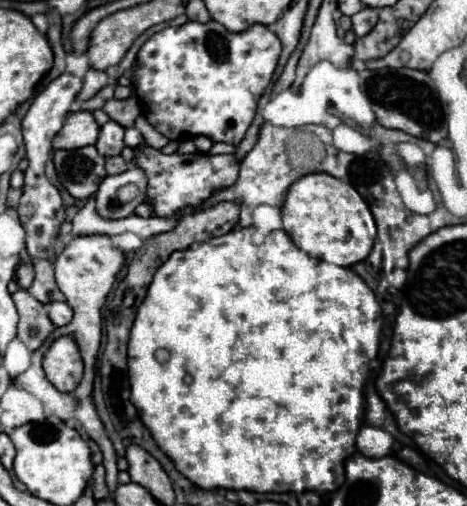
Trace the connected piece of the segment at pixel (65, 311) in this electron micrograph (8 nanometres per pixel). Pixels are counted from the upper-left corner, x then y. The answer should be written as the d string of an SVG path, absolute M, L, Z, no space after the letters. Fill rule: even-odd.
M52 302L50 304L50 320L54 326L64 326L72 320L72 308L66 302Z

